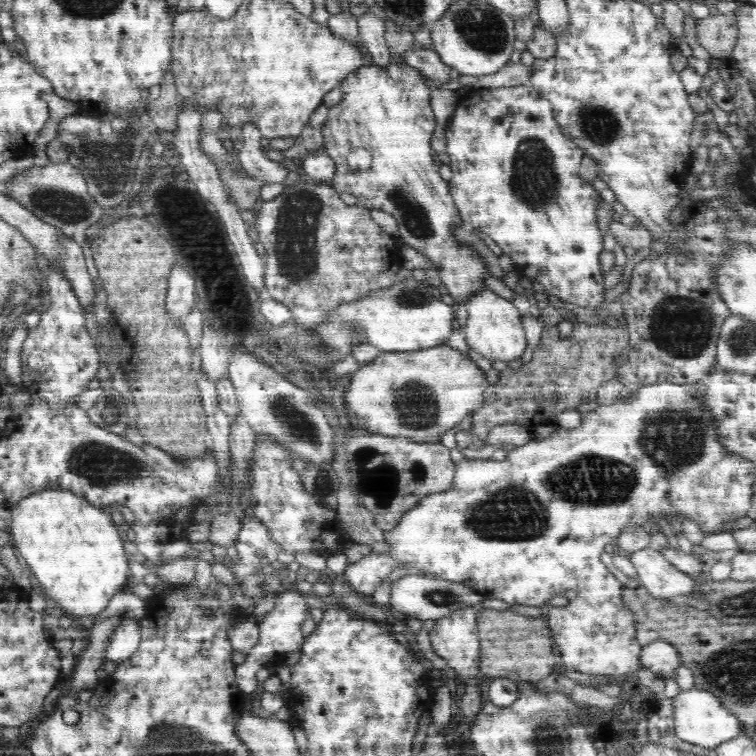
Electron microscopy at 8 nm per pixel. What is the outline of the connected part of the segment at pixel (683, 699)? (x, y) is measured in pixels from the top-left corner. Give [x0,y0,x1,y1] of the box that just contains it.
[672,686,743,750]

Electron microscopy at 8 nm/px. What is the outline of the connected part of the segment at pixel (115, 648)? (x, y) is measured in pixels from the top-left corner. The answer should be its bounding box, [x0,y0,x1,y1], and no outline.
[105,618,145,663]

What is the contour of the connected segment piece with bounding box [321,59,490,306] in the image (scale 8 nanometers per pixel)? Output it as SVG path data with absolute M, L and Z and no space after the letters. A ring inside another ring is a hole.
M392 59L384 70L370 64L352 72L340 85L344 92L342 100L330 109L321 128L324 139L322 148L326 148L325 152L336 164L336 174L328 183L339 194L356 196L360 204L368 209L377 208L392 214L399 228L398 238L417 248L434 263L440 282L444 282L448 289L447 300L458 306L465 304L476 293L488 289L483 279L490 274L489 268L486 268L484 261L479 257L479 252L467 244L460 244L453 236L455 228L458 228L463 220L453 201L450 183L444 181L440 175L440 166L436 157L432 155L430 137L435 127L435 114L431 108L433 89L424 78L424 75L407 66L405 62L395 62ZM359 148L368 150L372 156L372 165L368 170L354 170L348 164L348 153Z

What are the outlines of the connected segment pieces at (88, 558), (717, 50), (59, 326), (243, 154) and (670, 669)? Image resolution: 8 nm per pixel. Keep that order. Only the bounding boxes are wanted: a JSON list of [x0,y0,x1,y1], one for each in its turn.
[[11,488,130,619],[696,13,738,61],[21,265,100,409],[235,124,290,184],[639,639,682,680]]

